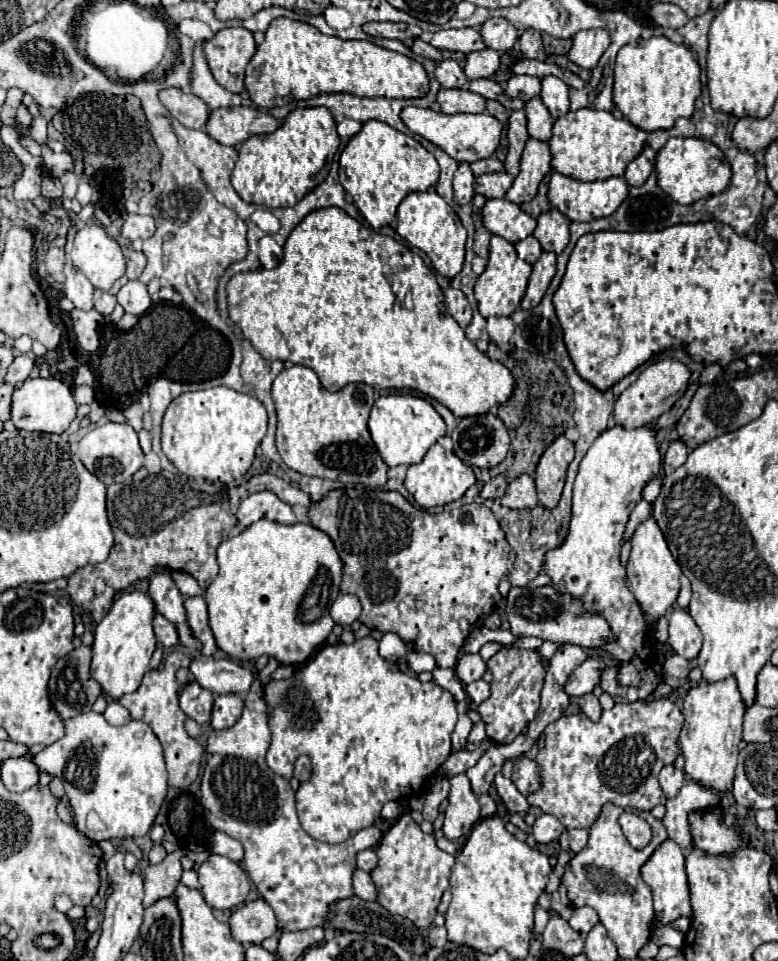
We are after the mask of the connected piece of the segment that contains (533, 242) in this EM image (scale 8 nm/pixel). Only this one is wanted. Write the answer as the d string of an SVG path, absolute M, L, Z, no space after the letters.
M529 235L529 237L523 239L523 241L517 241L517 243L515 243L515 249L517 249L519 257L521 257L523 261L527 261L527 263L537 261L537 257L541 255L541 245L539 245L539 241L537 241L533 235Z

